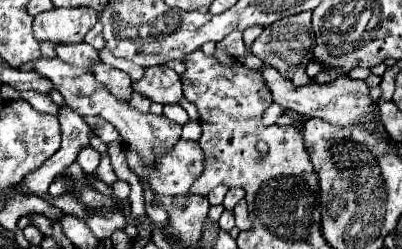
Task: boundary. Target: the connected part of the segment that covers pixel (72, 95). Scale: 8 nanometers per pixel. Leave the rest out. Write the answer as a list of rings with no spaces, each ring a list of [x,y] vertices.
[[[45,56],[35,58],[31,64],[35,72],[47,76],[53,82],[53,86],[63,94],[67,106],[71,106],[83,118],[101,116],[107,122],[111,122],[121,132],[123,142],[131,148],[137,148],[137,152],[147,162],[153,162],[155,156],[159,156],[159,152],[171,148],[181,138],[181,126],[177,122],[171,122],[165,114],[153,114],[153,112],[145,114],[137,110],[129,100],[121,100],[115,94],[111,94],[111,90],[103,82],[99,82],[91,72],[83,72],[83,68],[75,68],[73,64],[67,64],[59,58],[45,58]]]

